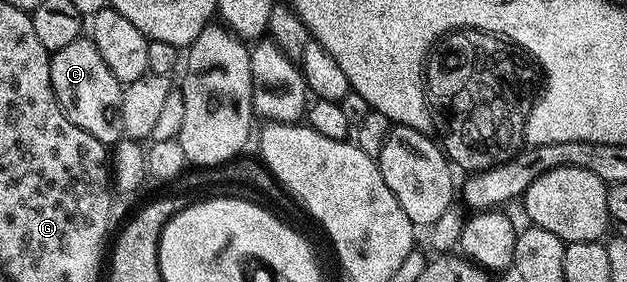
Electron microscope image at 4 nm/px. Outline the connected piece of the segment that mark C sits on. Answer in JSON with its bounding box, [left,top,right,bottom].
[49,36,122,144]

